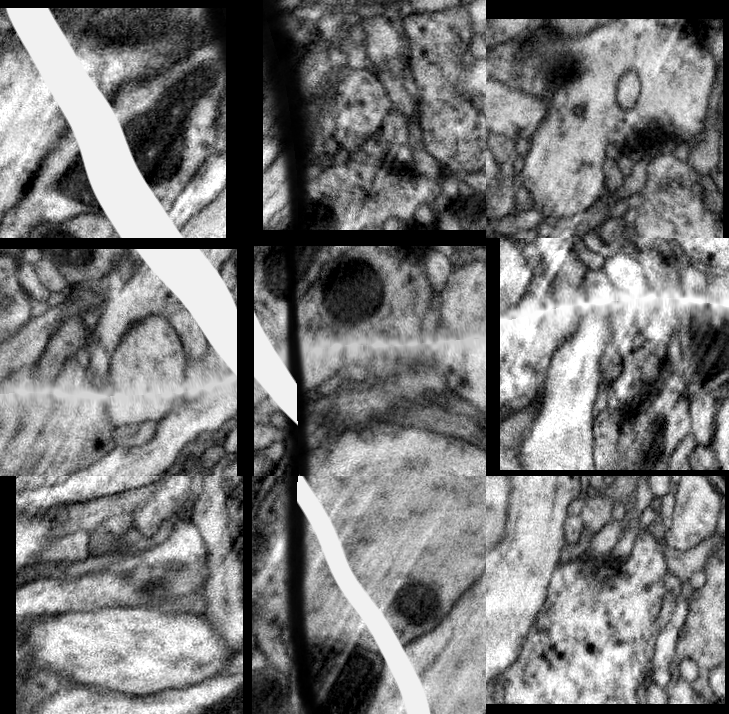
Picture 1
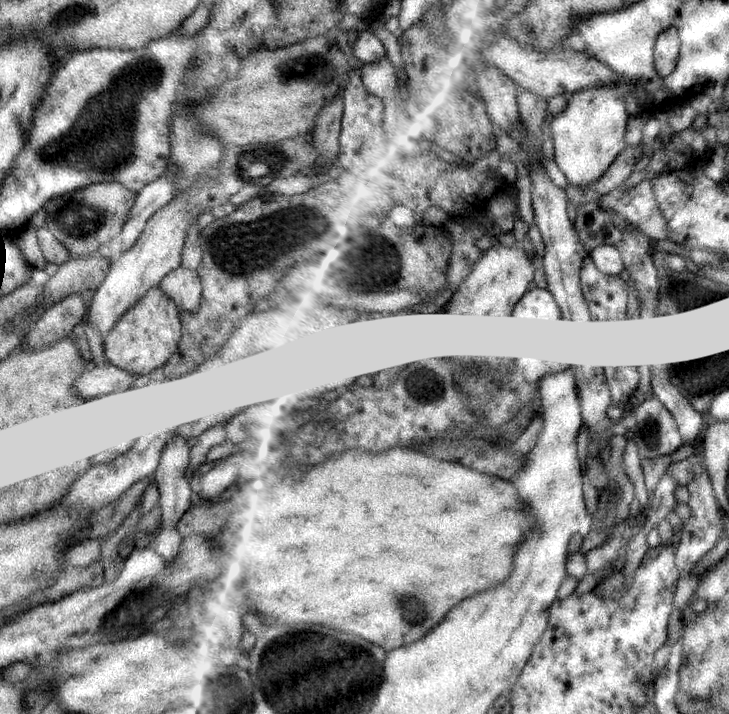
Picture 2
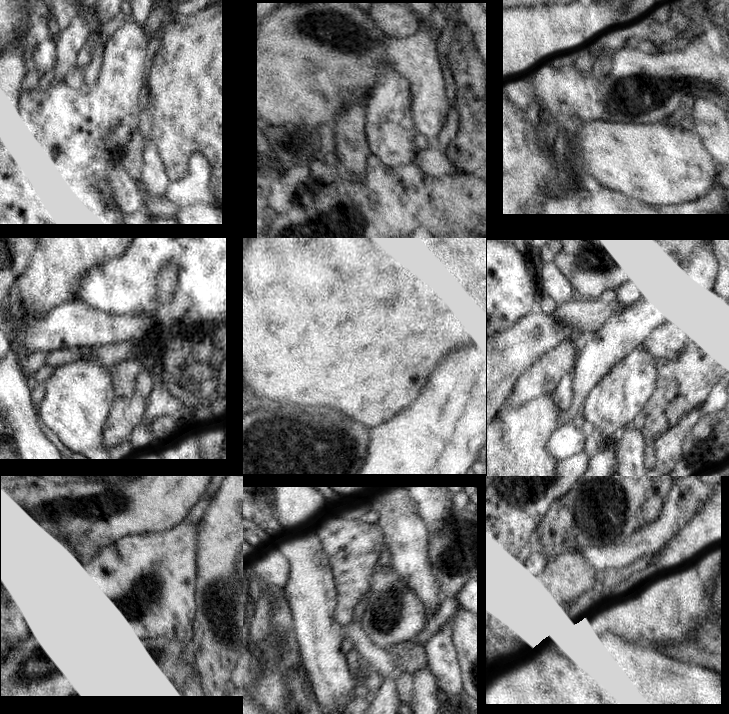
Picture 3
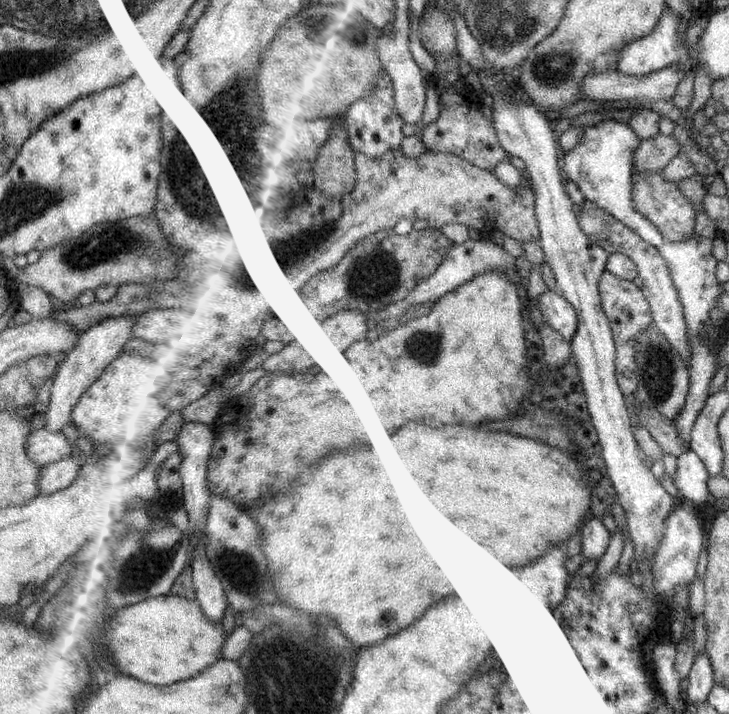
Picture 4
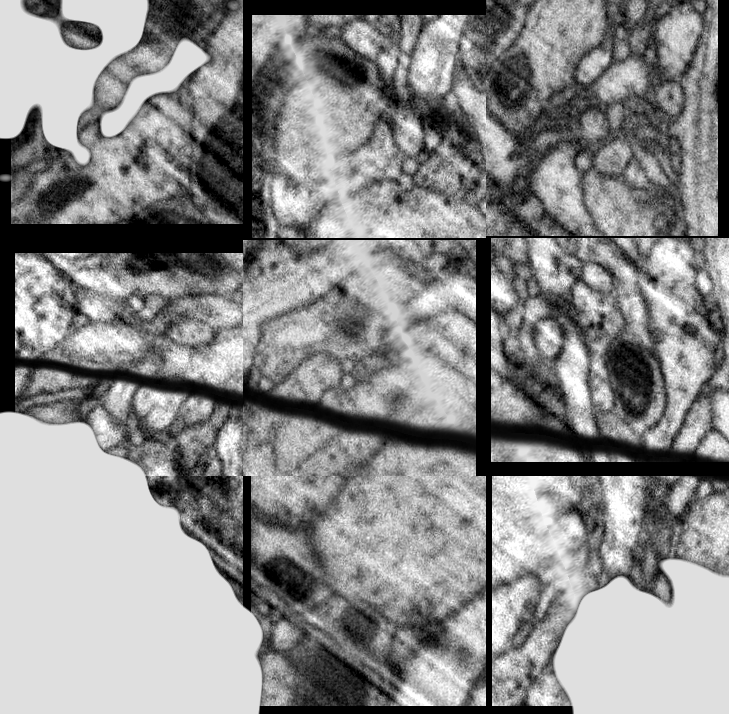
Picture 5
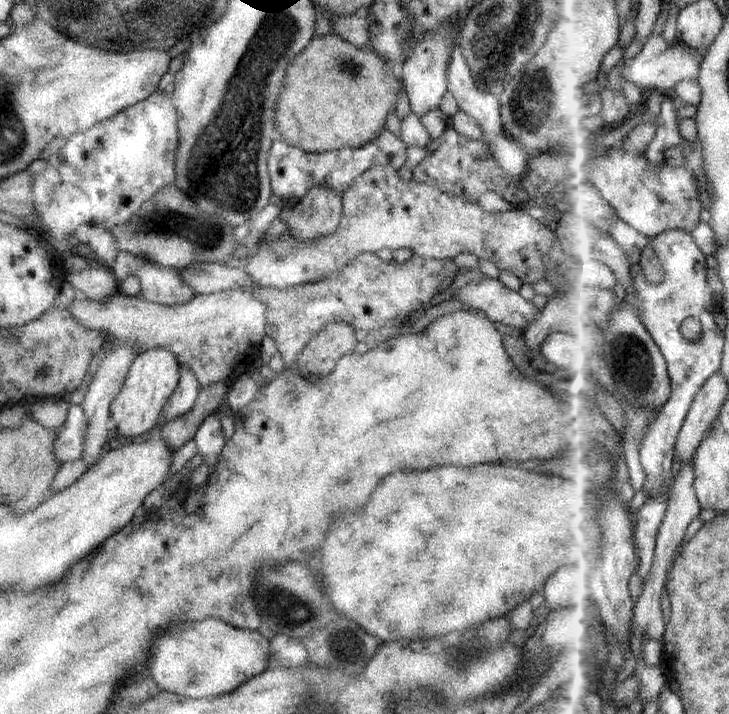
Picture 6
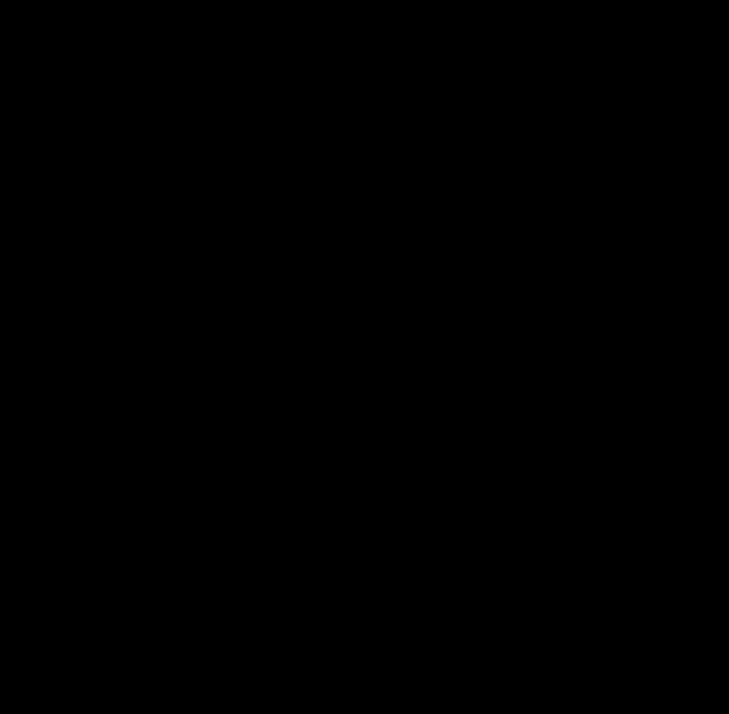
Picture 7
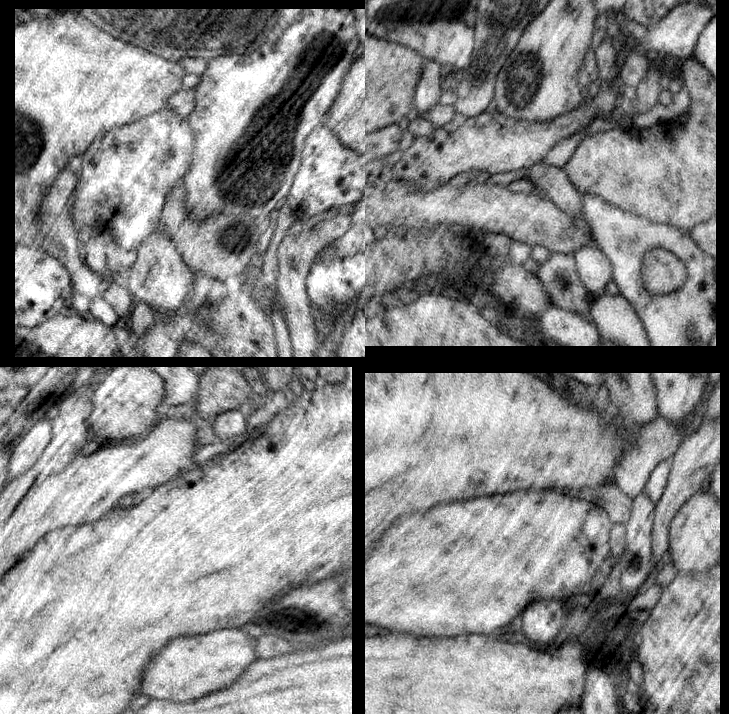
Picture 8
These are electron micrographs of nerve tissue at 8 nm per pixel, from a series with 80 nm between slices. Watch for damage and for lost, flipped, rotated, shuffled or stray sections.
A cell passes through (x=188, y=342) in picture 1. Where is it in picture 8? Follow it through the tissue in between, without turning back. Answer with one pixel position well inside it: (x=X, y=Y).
(x=157, y=276)

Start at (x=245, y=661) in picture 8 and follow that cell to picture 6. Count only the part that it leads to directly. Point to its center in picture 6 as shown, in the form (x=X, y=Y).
(x=206, y=661)

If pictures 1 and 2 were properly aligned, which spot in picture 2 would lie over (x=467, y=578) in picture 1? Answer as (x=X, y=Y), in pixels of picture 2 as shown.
(x=455, y=593)

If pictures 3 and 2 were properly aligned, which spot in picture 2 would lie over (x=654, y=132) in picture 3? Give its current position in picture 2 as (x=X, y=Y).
(x=159, y=640)

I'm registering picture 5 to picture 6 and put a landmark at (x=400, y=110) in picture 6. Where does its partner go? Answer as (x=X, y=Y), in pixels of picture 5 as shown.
(x=402, y=115)

